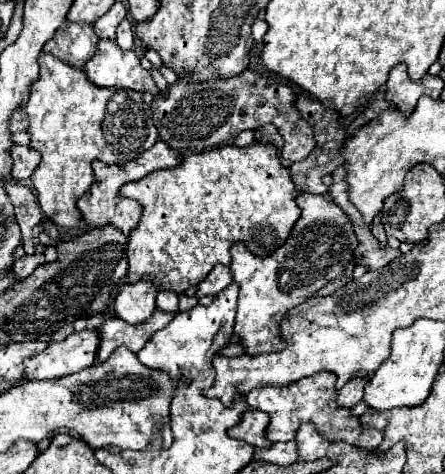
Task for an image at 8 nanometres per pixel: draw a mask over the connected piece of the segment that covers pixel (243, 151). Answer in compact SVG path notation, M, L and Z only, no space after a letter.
M254 142L246 148L228 144L200 154L182 156L176 168L156 170L138 182L124 184L120 194L134 198L142 206L142 218L134 234L130 234L126 256L128 256L128 282L136 282L142 276L152 276L158 290L174 290L176 294L198 286L214 264L230 265L230 246L244 242L252 254L268 256L286 242L294 222L300 218L296 206L296 190L290 178L290 170L278 158L274 144Z

